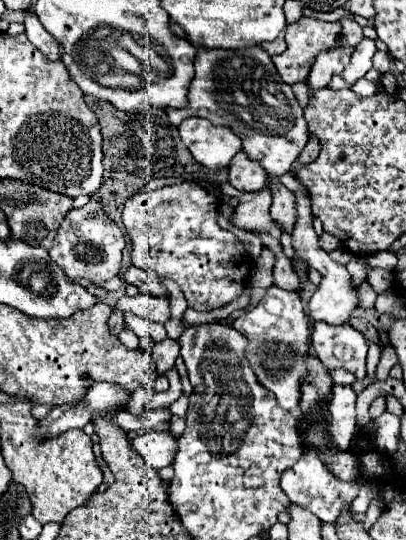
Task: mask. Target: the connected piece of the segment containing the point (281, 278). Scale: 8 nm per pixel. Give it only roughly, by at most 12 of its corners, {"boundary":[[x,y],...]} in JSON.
{"boundary":[[277,254],[273,278],[285,290],[299,288],[299,276],[285,254]]}

